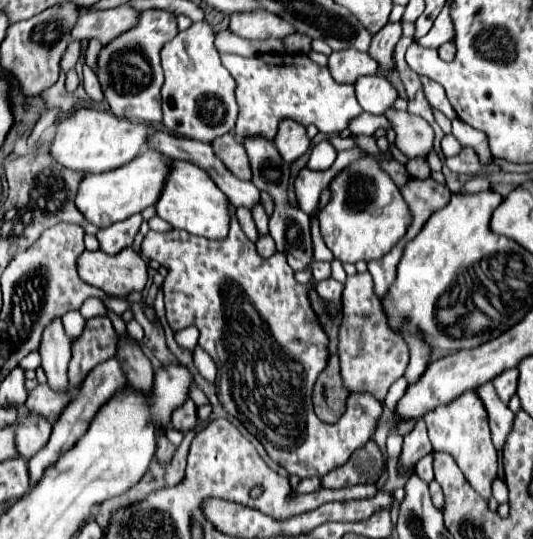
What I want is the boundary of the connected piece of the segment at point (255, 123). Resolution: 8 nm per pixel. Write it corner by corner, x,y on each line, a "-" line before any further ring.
263,53
257,57
221,55
223,65
237,81
235,97
239,105
237,137
261,133
267,139
275,137
277,123
283,117
295,119
301,125
313,123
319,131
337,135
363,109
355,99
355,85
337,83
327,67
319,67
301,53

